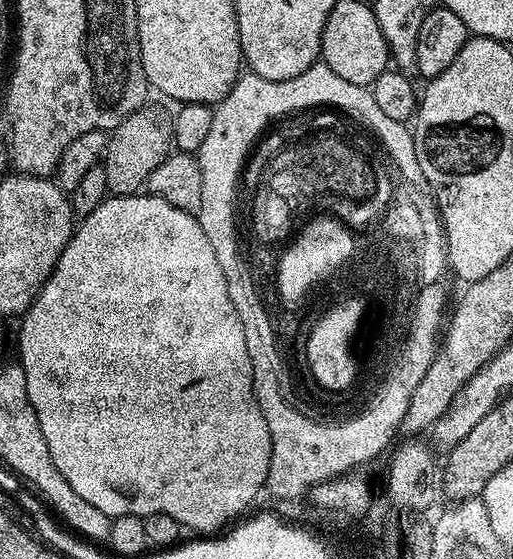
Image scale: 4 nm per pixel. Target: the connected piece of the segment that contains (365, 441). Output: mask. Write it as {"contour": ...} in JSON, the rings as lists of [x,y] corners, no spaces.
{"contour":[[[322,61],[314,63],[305,73],[297,73],[297,77],[289,77],[289,81],[269,81],[260,75],[240,74],[229,93],[220,103],[214,104],[213,121],[209,125],[209,134],[197,152],[201,165],[201,209],[197,218],[205,237],[209,237],[209,245],[213,245],[213,254],[217,256],[217,265],[221,265],[221,273],[225,273],[225,289],[229,289],[229,301],[233,301],[233,309],[237,309],[237,317],[241,317],[241,329],[245,329],[245,345],[249,349],[251,376],[253,377],[253,393],[259,406],[261,417],[265,417],[265,425],[269,425],[271,438],[271,460],[265,484],[266,490],[272,491],[279,499],[295,499],[298,495],[306,496],[311,488],[319,483],[327,483],[338,475],[354,472],[355,467],[375,459],[382,453],[383,447],[392,446],[391,438],[395,430],[400,430],[401,415],[393,409],[374,409],[363,419],[350,423],[346,427],[327,429],[317,427],[299,415],[292,413],[276,387],[275,366],[276,353],[272,344],[271,330],[263,310],[251,288],[251,279],[247,279],[247,271],[243,271],[243,263],[239,263],[239,255],[235,255],[235,231],[231,231],[231,195],[234,195],[236,171],[239,171],[240,159],[247,151],[248,143],[255,137],[256,131],[263,123],[292,107],[303,107],[310,103],[338,103],[346,110],[351,110],[356,117],[363,118],[386,140],[387,147],[395,156],[394,170],[399,171],[411,183],[424,182],[421,165],[415,152],[415,137],[407,123],[393,121],[377,106],[370,87],[353,85],[353,81],[345,81],[329,65]]]}

